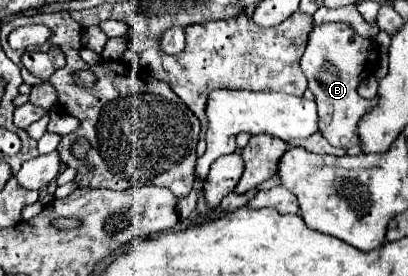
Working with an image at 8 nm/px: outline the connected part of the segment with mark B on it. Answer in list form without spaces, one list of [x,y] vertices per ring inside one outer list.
[[[348,23],[314,25],[300,67],[308,79],[310,91],[316,95],[320,131],[334,147],[350,149],[360,143],[358,123],[368,111],[378,105],[378,97],[364,99],[358,95],[358,85],[378,67],[378,49],[374,41],[360,37]]]

